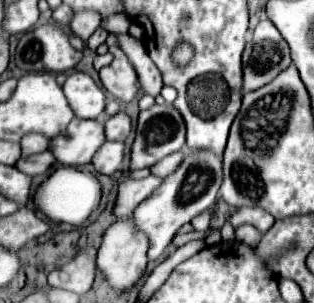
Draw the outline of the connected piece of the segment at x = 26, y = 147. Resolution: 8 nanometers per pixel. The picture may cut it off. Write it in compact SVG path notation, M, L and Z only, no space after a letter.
M30 134L30 136L24 136L24 142L22 142L22 154L28 156L28 154L38 154L38 152L44 152L48 150L48 142L44 136L40 134Z

